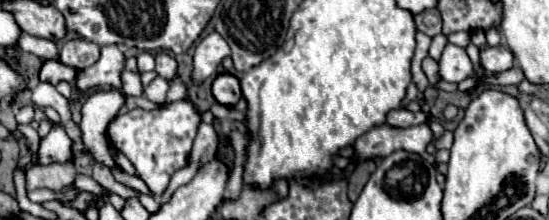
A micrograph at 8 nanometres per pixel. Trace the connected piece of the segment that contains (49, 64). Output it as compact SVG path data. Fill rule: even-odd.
M45 60L41 70L39 70L39 80L41 82L49 82L49 84L57 84L61 80L67 80L67 82L73 82L75 78L75 70L71 70L69 66L63 66L61 62L57 60Z

